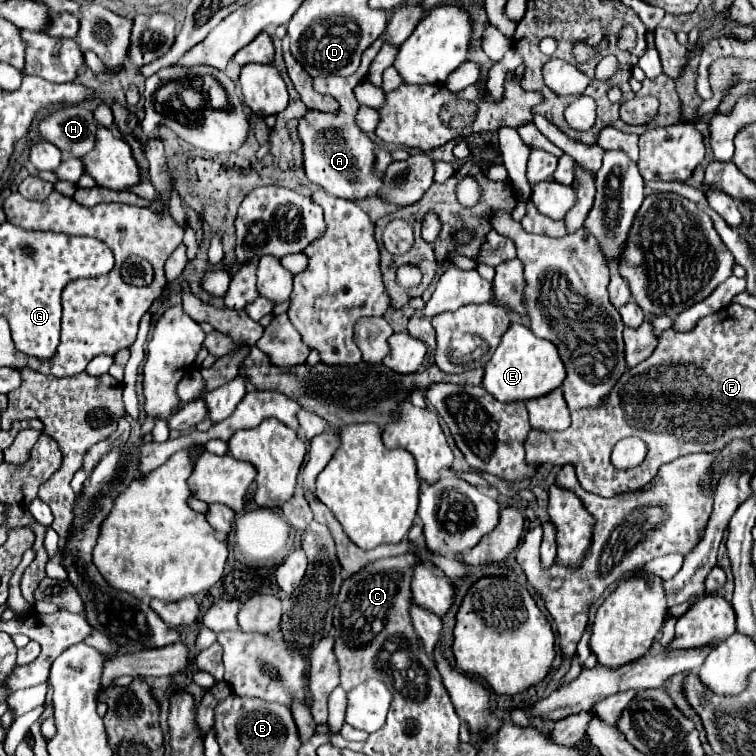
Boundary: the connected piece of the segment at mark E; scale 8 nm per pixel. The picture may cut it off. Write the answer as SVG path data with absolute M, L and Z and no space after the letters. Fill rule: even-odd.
M512 322L506 334L502 336L500 346L484 368L482 386L500 402L516 402L544 396L558 388L566 378L564 364L558 356L558 350L552 342L536 338L532 330L524 324Z

